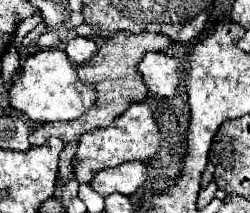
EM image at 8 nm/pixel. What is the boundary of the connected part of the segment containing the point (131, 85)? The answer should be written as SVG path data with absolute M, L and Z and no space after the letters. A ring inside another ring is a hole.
M115 32L113 36L105 38L99 46L99 52L83 66L79 66L79 78L91 86L95 86L95 90L99 92L99 98L97 102L83 114L79 116L77 120L71 120L71 122L49 122L49 124L41 124L37 126L37 130L29 136L31 140L31 146L37 146L37 144L43 144L49 136L57 136L65 142L65 152L63 152L63 158L59 160L59 178L57 178L57 186L63 186L65 180L69 178L71 174L71 160L77 152L77 146L79 146L79 138L83 132L89 132L97 126L107 126L111 124L117 116L123 114L123 110L127 110L127 106L131 102L143 102L145 96L147 96L147 84L143 82L143 76L139 74L137 66L141 62L141 58L145 56L145 52L149 50L159 50L163 52L167 46L171 44L171 38L165 36L165 34L149 34L149 32L139 32L139 34L133 34L133 32Z

